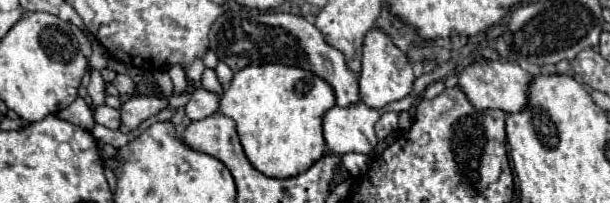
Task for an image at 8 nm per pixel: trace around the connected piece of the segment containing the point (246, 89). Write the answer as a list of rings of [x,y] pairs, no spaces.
[[[263,64],[263,66],[245,66],[239,72],[235,72],[231,86],[225,90],[219,102],[219,112],[235,120],[243,150],[249,162],[259,172],[273,178],[289,178],[293,174],[305,172],[309,166],[313,166],[313,162],[317,162],[317,158],[325,154],[325,138],[321,122],[325,112],[331,110],[333,106],[335,106],[335,92],[317,74],[287,64]]]

